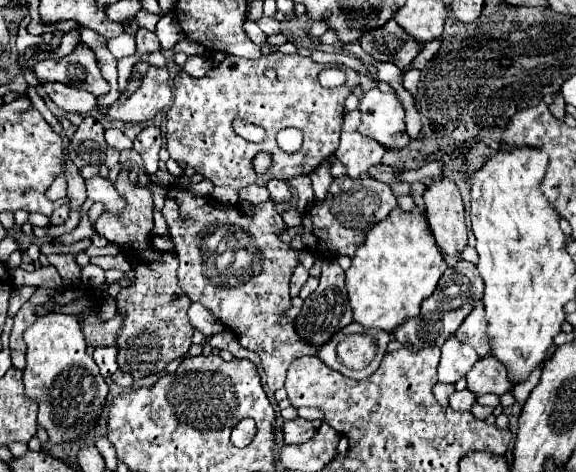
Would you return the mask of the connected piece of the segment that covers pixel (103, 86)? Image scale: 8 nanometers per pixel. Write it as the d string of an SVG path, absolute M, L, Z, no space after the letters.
M83 43L63 59L45 59L35 65L35 75L39 83L65 83L71 87L81 87L95 97L109 93L109 83L103 79L95 53L87 49Z

